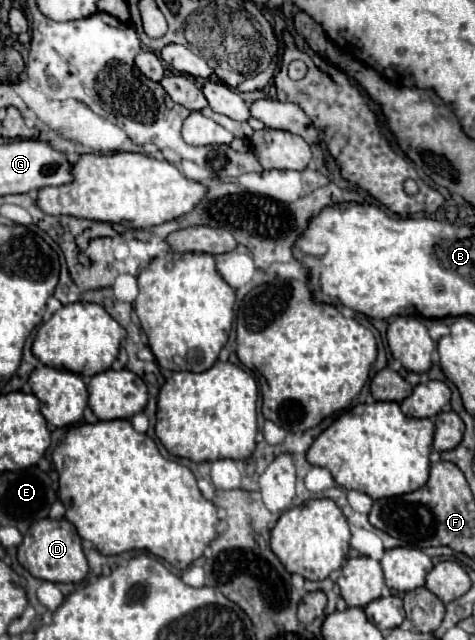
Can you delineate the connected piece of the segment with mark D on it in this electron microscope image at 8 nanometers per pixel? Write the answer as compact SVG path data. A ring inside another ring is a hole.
M44 518L34 522L26 532L22 544L18 546L18 562L34 578L48 580L48 582L82 582L88 574L88 562L80 546L80 536L76 528L64 518L60 520Z

